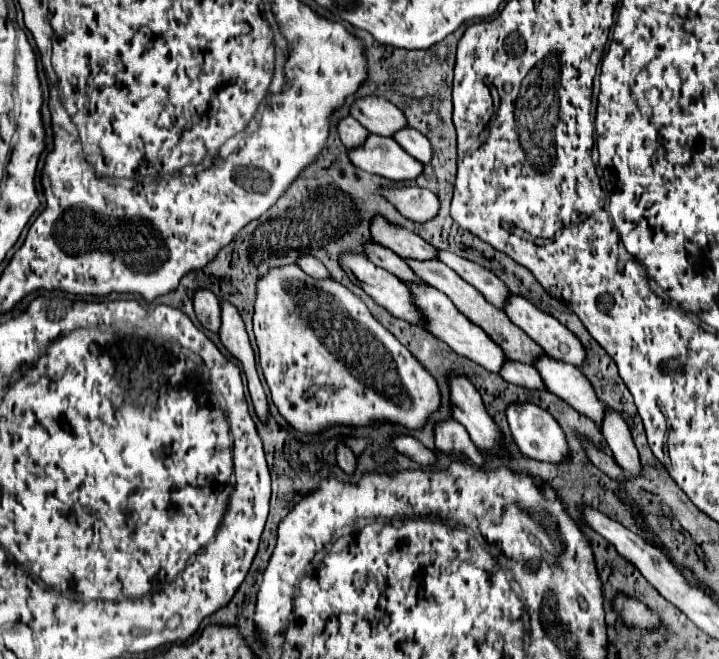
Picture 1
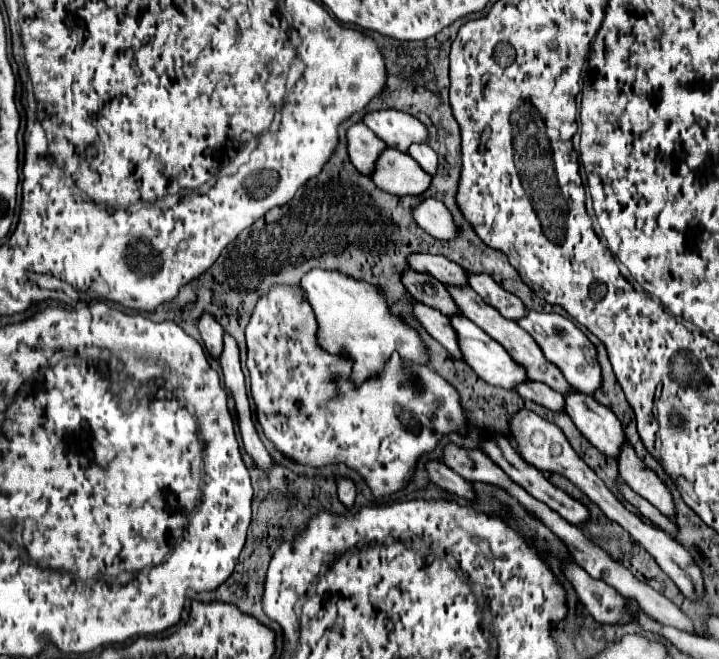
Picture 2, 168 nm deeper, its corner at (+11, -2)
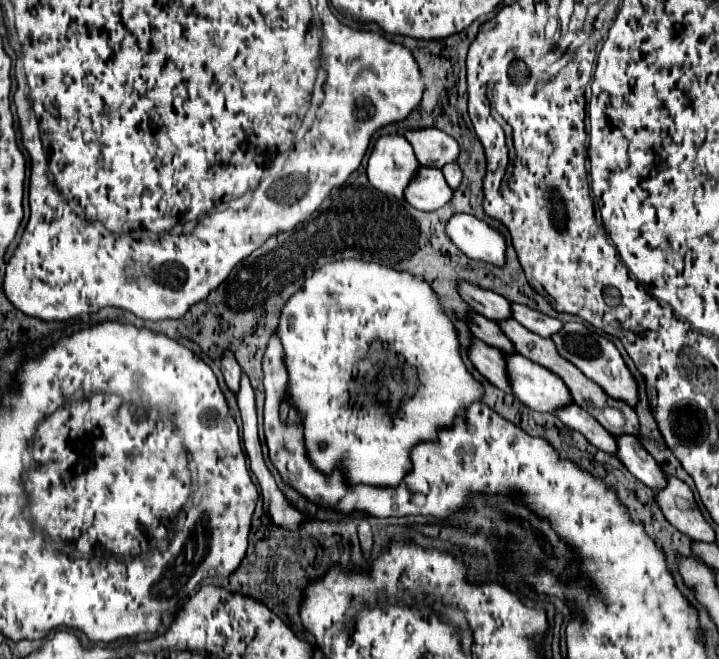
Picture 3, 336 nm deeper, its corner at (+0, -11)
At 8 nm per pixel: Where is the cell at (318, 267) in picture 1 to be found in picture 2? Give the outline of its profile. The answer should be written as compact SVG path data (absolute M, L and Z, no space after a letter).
M311 269L303 275L301 287L305 289L305 297L311 303L311 287L321 287L321 299L315 299L315 315L319 325L319 343L333 353L339 353L345 349L355 365L353 365L353 381L363 383L369 379L369 375L375 375L381 371L383 361L391 353L399 353L405 359L411 359L413 363L427 365L427 353L419 339L419 335L407 327L403 321L399 321L385 305L385 299L377 293L377 289L371 283L355 281L345 275L327 275L325 269Z

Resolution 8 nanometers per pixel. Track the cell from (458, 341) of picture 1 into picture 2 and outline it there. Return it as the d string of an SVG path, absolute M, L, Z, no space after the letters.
M453 313L453 315L447 315L449 317L449 323L457 335L457 343L459 343L459 349L461 349L461 355L463 355L463 361L483 379L487 381L489 385L495 385L495 387L503 387L503 389L515 389L517 383L523 383L527 381L527 375L525 375L525 369L521 365L517 365L509 353L505 349L501 349L501 345L497 341L493 341L483 329L479 329L475 323L471 323L469 319L465 319L463 315L459 313Z

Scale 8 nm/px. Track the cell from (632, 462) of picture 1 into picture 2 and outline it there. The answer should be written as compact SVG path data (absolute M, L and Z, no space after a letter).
M625 441L621 445L621 451L619 451L615 461L617 461L617 467L619 467L621 479L637 495L645 497L651 505L655 505L667 517L671 517L675 513L673 499L671 499L667 487L661 485L661 479L657 479L657 475L641 463L641 459L635 455L635 451L633 451L629 441Z

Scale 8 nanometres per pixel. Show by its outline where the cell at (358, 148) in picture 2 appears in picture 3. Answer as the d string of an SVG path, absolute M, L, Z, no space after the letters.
M400 134L380 136L368 160L368 180L388 196L404 198L404 190L418 174L420 162L410 142Z

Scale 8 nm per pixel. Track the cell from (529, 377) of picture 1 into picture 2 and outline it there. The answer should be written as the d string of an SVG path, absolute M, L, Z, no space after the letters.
M523 381L517 385L517 393L525 399L531 399L551 411L563 411L563 395L537 381Z

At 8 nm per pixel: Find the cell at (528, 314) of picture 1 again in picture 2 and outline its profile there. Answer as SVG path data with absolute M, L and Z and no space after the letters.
M527 311L527 315L523 315L521 319L515 319L515 323L521 329L525 329L537 341L537 345L541 347L545 359L551 361L553 365L557 365L561 369L563 377L575 389L591 395L599 387L599 383L601 383L601 369L599 369L597 359L595 359L595 347L583 335L583 331L577 329L569 319L565 319L563 315L557 315L557 313Z

